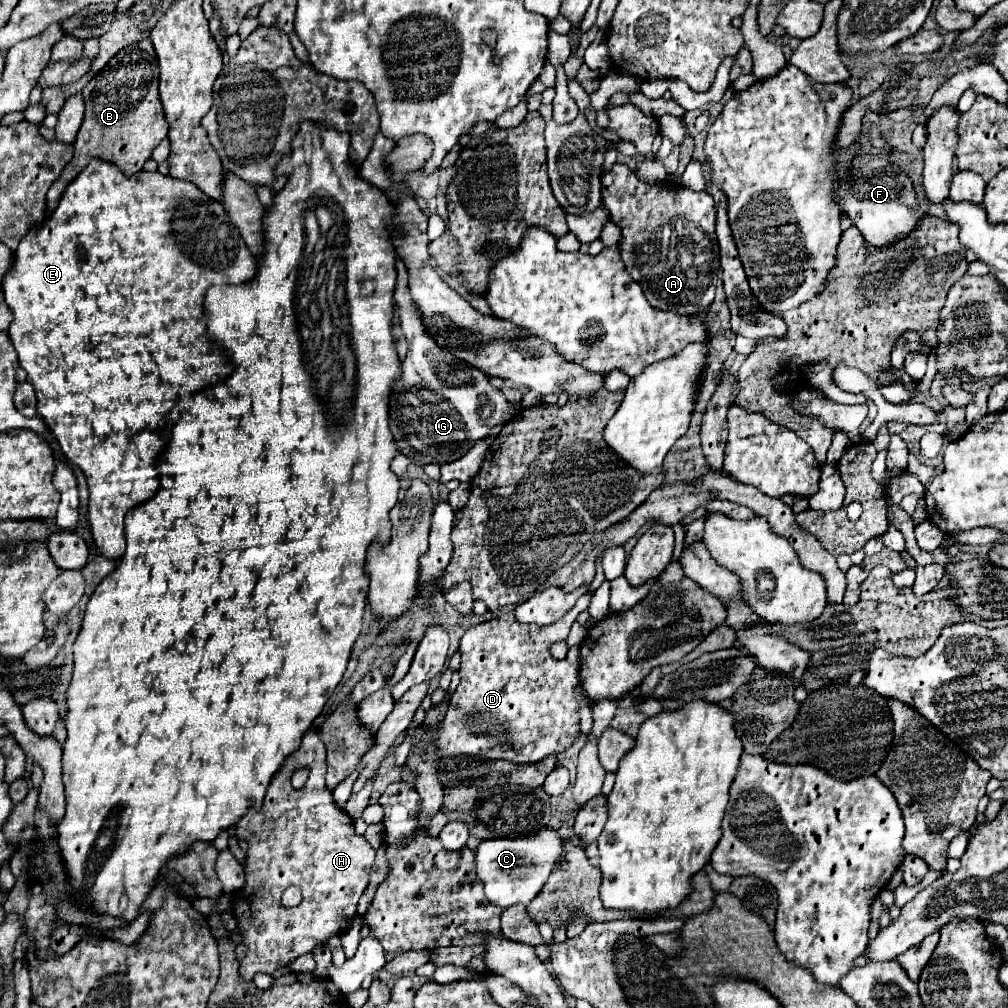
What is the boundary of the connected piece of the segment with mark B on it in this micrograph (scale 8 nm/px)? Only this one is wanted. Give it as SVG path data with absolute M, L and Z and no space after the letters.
M150 38L134 42L120 50L82 90L86 114L74 142L74 158L62 170L60 178L50 186L46 210L52 212L66 186L88 166L92 158L106 158L118 164L126 176L136 174L152 156L152 150L168 134L168 120L158 98L158 58Z

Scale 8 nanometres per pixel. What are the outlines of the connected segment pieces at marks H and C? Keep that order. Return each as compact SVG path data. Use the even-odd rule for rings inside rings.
M308 730L302 738L302 744L292 752L278 774L274 774L272 784L268 786L264 804L260 810L248 808L248 812L236 824L236 838L248 840L248 852L244 860L244 886L232 894L232 910L238 922L238 932L242 944L246 946L246 956L240 960L240 976L252 980L254 974L266 972L272 974L282 966L288 966L298 956L312 952L316 946L328 944L332 936L340 936L348 928L352 916L356 916L356 906L362 892L368 886L368 874L376 856L376 850L366 842L364 836L358 836L352 826L352 818L338 808L332 798L332 792L326 788L326 750L316 730ZM296 768L308 770L306 786L292 788L290 778ZM296 884L302 888L302 902L294 908L282 906L280 898L286 886Z
M554 828L538 830L536 834L524 836L524 838L492 838L482 840L476 848L476 874L480 882L484 884L486 898L498 906L508 908L514 904L530 904L546 880L550 878L552 870L556 868L556 862L564 858L564 838ZM534 866L546 866L546 872L530 872Z

